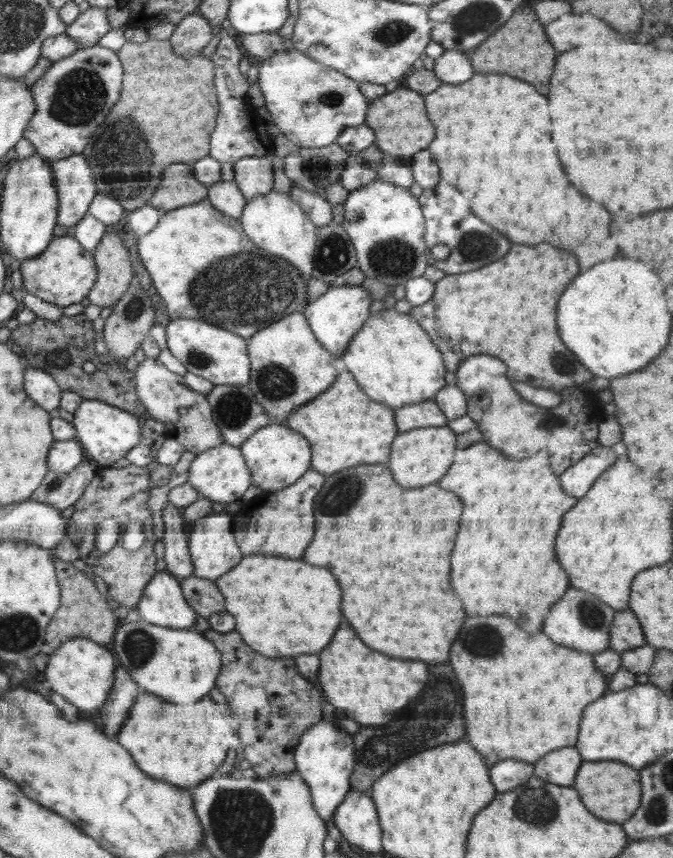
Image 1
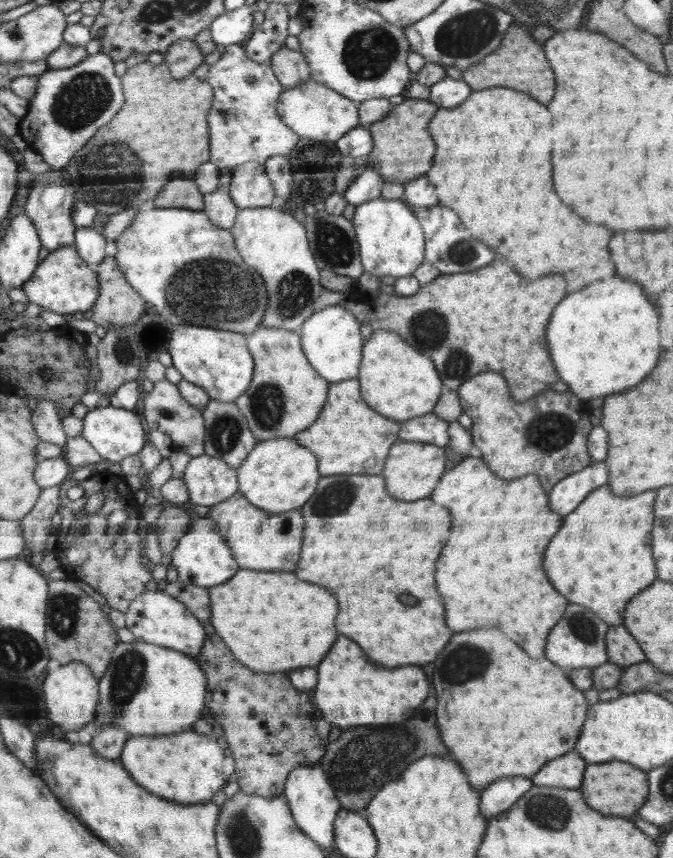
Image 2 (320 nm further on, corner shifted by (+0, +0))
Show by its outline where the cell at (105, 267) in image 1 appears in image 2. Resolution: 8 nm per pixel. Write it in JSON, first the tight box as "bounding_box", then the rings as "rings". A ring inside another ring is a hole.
{"bounding_box":[92,257,144,330],"rings":[[[106,257],[96,271],[99,297],[92,308],[94,324],[112,330],[135,325],[144,314],[144,299],[125,278],[114,257]]]}

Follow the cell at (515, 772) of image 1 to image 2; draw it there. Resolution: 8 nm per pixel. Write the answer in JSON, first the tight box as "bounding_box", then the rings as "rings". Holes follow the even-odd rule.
{"bounding_box":[480,778,532,821],"rings":[[[502,778],[488,786],[480,796],[480,810],[489,821],[500,812],[508,810],[524,792],[532,788],[528,778]]]}

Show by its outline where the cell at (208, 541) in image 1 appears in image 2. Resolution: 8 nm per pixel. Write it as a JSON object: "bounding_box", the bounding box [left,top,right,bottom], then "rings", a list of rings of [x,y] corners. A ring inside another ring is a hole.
{"bounding_box":[167,517,239,588],"rings":[[[206,517],[195,518],[187,533],[180,538],[167,562],[178,571],[180,581],[202,588],[221,585],[233,578],[239,570],[225,538],[217,531],[216,523]]]}

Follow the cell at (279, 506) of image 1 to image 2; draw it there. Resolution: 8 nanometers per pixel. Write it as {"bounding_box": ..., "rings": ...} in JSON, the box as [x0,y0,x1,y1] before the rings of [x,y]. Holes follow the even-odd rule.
{"bounding_box":[205,492,305,573],"rings":[[[236,492],[225,501],[211,506],[205,517],[216,523],[217,531],[225,538],[239,569],[294,573],[300,556],[305,524],[300,512],[301,510],[296,508],[272,514],[254,506],[241,492]]]}

